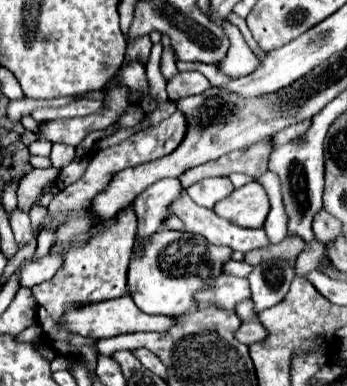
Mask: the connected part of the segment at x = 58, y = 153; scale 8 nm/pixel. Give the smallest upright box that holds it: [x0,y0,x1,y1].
[50,143,75,169]

